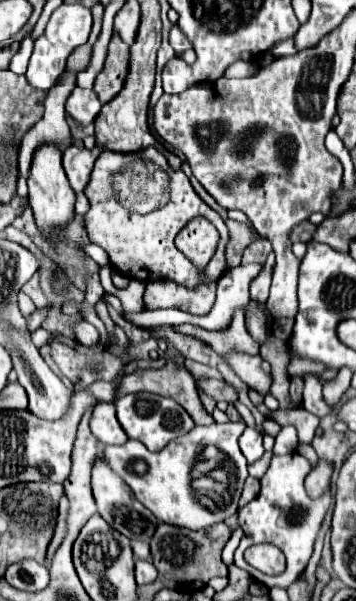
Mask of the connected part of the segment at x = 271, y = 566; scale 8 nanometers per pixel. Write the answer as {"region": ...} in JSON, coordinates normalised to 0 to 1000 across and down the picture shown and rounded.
{"region":[[[747,902],[702,908],[685,918],[685,928],[702,942],[725,945],[742,955],[787,955],[803,945],[803,932],[798,932],[792,915],[781,915],[770,905],[747,905]]]}

